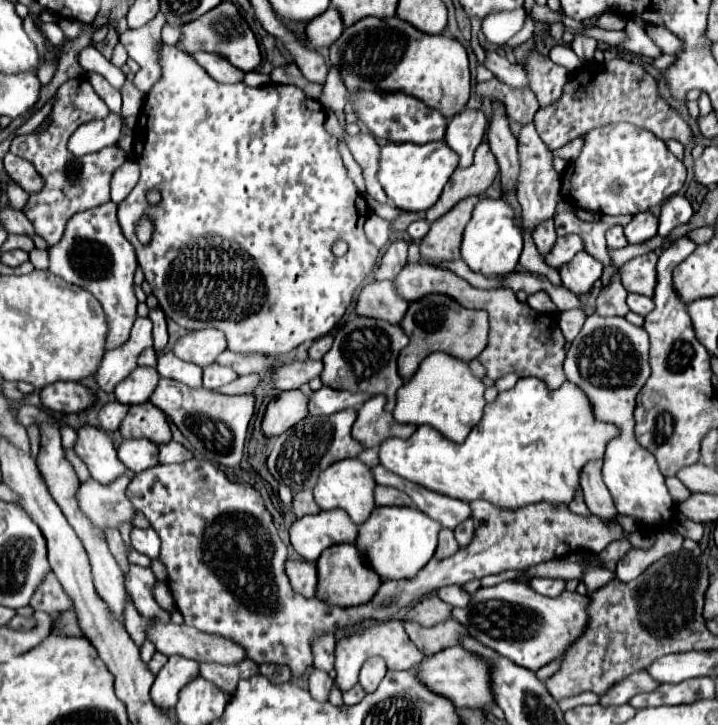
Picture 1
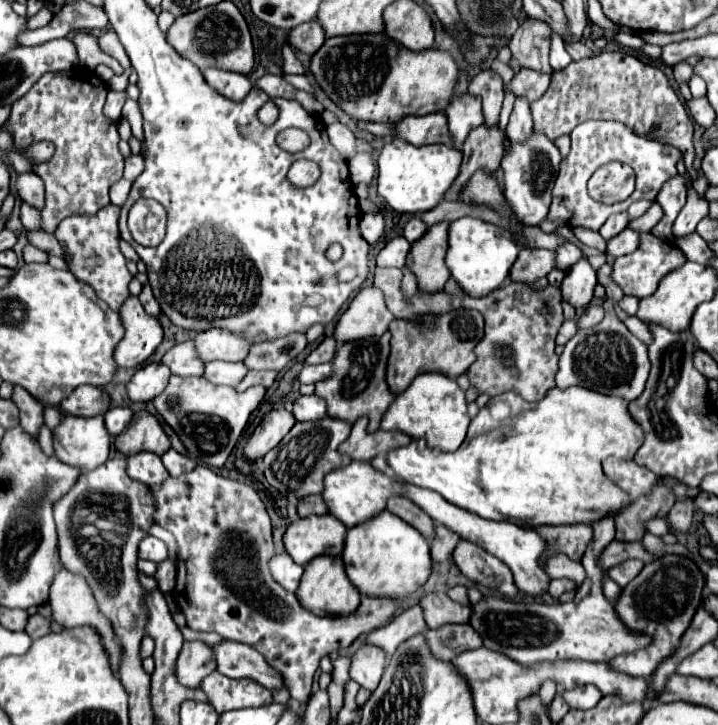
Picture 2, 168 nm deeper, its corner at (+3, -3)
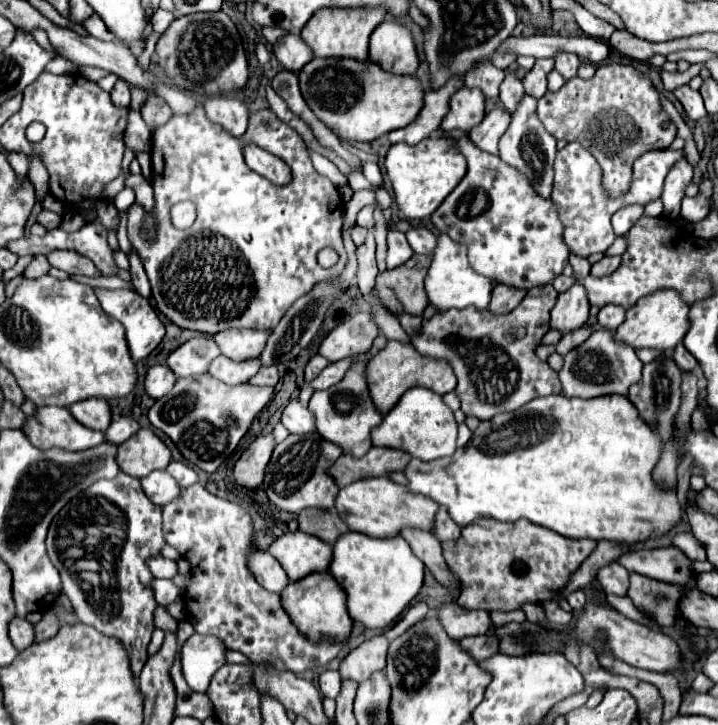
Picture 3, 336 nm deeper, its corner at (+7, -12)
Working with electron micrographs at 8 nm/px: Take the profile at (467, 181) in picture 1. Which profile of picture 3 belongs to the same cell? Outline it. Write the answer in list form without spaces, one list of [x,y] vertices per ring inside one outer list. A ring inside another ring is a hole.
[[[501,106],[491,108],[485,114],[483,122],[477,128],[473,128],[473,132],[469,132],[471,142],[477,148],[497,156],[499,154],[499,140],[505,134],[505,130],[509,128],[509,120],[511,118],[509,118],[509,112],[505,112],[505,108],[501,108]]]

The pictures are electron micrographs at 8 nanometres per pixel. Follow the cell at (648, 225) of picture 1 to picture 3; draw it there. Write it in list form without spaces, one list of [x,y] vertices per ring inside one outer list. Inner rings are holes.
[[[605,254],[597,264],[593,264],[591,274],[593,274],[593,276],[607,276],[609,272],[617,270],[619,264],[621,264],[621,256],[607,256],[607,254]]]

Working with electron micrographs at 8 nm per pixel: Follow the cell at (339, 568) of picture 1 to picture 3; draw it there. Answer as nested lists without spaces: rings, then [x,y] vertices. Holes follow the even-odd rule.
[[[311,572],[305,578],[291,582],[289,588],[281,594],[281,604],[285,612],[291,614],[293,624],[305,632],[311,640],[347,640],[353,620],[347,612],[347,594],[345,590],[337,584],[337,580],[331,576],[331,572]]]

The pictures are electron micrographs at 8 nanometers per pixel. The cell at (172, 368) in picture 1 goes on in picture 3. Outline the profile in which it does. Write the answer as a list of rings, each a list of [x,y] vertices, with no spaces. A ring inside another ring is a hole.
[[[199,336],[199,338],[187,340],[183,346],[173,350],[167,358],[167,366],[179,378],[199,376],[207,372],[211,360],[217,354],[219,354],[217,344],[211,340],[211,336]]]

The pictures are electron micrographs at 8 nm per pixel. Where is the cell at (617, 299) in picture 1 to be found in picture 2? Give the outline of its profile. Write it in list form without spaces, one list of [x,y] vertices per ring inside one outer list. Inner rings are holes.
[[[587,307],[585,313],[583,313],[583,315],[579,317],[579,321],[577,321],[577,327],[579,327],[579,329],[589,329],[589,327],[597,325],[597,323],[603,319],[603,315],[605,315],[603,307]]]

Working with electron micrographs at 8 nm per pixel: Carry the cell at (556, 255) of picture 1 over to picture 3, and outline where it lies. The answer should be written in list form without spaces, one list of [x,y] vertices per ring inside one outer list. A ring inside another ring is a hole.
[[[497,284],[497,288],[493,288],[493,300],[489,304],[491,312],[509,312],[513,310],[523,298],[525,298],[527,290],[525,288],[515,288],[509,284]]]

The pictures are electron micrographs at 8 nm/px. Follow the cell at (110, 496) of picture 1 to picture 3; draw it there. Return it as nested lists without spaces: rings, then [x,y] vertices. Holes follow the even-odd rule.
[[[119,472],[113,480],[97,480],[93,486],[83,490],[79,496],[75,496],[51,522],[49,534],[47,534],[47,552],[55,564],[55,568],[61,574],[63,580],[63,594],[71,600],[79,622],[93,626],[95,630],[103,632],[105,636],[111,636],[123,644],[129,656],[133,678],[139,678],[139,672],[147,660],[147,644],[151,640],[153,632],[153,610],[157,602],[153,600],[153,590],[149,588],[149,580],[153,580],[153,574],[149,572],[145,560],[149,556],[159,554],[159,550],[165,546],[163,532],[161,532],[161,506],[153,504],[145,492],[141,490],[141,484],[137,478]],[[73,528],[81,528],[85,536],[71,536]],[[81,570],[95,572],[99,570],[99,586],[95,588],[91,582],[83,582],[77,578]]]

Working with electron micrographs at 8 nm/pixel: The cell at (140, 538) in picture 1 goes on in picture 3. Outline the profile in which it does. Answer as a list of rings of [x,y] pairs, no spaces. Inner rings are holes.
[[[161,554],[147,560],[147,566],[155,578],[173,578],[177,574],[177,562],[163,558]]]

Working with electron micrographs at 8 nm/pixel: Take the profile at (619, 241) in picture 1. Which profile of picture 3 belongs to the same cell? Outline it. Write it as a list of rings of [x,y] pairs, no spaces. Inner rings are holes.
[[[625,206],[619,212],[615,212],[611,218],[615,236],[625,236],[641,216],[643,216],[643,206]]]

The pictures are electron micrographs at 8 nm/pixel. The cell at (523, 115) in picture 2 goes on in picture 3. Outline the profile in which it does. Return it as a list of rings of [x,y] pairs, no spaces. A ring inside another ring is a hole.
[[[509,72],[507,78],[505,78],[503,84],[501,84],[499,102],[501,102],[501,106],[503,106],[509,114],[515,114],[515,110],[517,110],[517,106],[519,106],[519,102],[521,102],[521,96],[525,96],[523,84],[521,84],[521,80],[519,80],[517,74]]]

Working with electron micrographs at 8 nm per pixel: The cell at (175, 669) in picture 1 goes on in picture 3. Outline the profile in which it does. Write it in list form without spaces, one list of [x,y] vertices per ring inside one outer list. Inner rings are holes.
[[[193,634],[181,648],[183,678],[195,692],[209,688],[211,676],[225,664],[225,646],[213,636]]]

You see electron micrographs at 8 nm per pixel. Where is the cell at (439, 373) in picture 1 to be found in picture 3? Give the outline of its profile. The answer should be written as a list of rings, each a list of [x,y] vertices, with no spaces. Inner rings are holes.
[[[409,388],[395,408],[373,428],[373,446],[387,446],[409,452],[411,456],[431,462],[443,456],[453,456],[457,450],[457,422],[453,410],[443,402],[439,394],[429,388]]]

